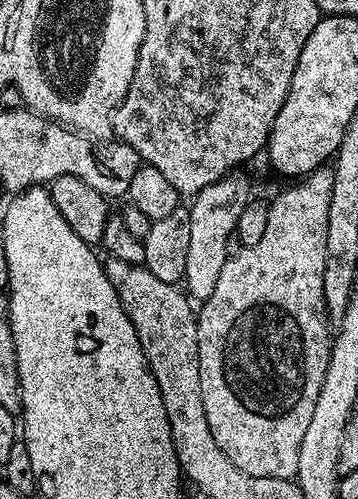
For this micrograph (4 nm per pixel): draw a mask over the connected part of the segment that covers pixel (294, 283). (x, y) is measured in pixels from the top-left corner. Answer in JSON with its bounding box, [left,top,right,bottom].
[197,164,334,479]

